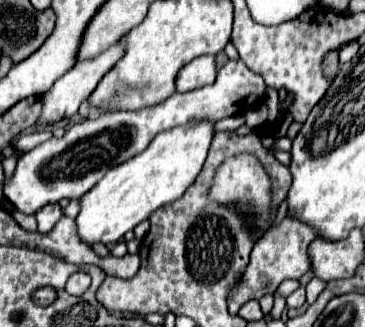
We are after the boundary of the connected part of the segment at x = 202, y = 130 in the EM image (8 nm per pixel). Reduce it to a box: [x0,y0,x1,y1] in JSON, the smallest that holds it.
[76,121,214,245]

